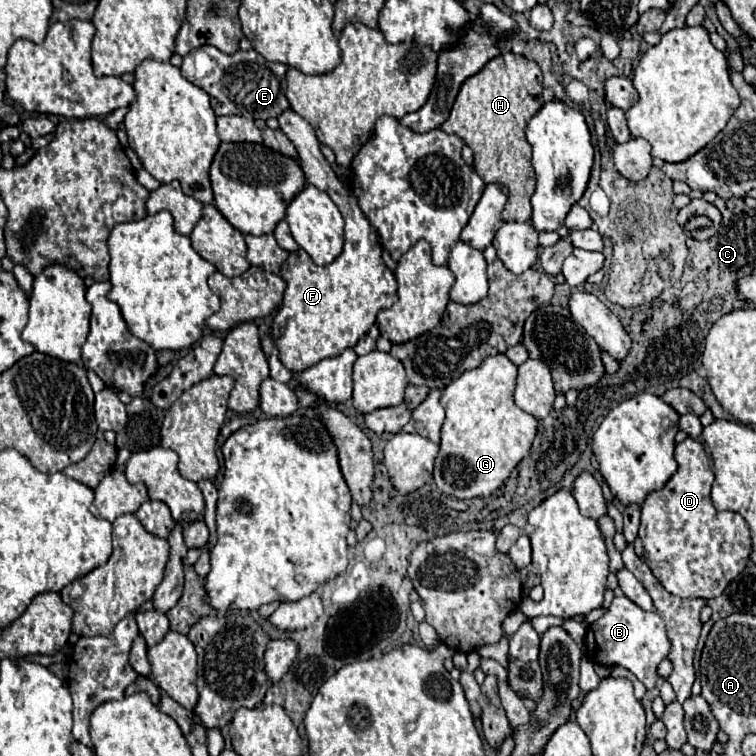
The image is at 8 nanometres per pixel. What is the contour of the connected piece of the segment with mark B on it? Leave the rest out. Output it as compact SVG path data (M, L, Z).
M624 595L614 597L608 611L598 621L588 625L586 657L594 663L626 667L636 675L638 681L644 683L648 691L654 689L656 667L668 655L668 651L670 651L670 641L666 637L660 615L654 611L644 611Z

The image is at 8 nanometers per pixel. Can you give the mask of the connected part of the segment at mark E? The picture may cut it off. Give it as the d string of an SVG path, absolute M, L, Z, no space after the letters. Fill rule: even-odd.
M202 45L184 57L184 63L180 69L182 69L182 75L190 83L202 87L210 95L210 103L212 103L212 109L216 115L240 115L240 117L246 117L252 121L256 121L260 117L262 121L266 121L266 119L278 119L284 111L290 109L290 103L286 97L286 71L288 71L288 67L282 63L266 61L254 49L250 49L250 51L238 49L236 53L226 55L226 53L218 51L216 47Z

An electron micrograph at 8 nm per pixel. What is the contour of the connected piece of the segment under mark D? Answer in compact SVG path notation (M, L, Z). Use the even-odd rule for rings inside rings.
M692 437L684 439L676 445L674 457L678 461L678 471L662 489L652 491L640 505L642 523L638 537L642 541L644 559L654 577L672 595L682 599L716 599L750 561L750 527L742 515L714 509L710 501L714 473L700 441Z

